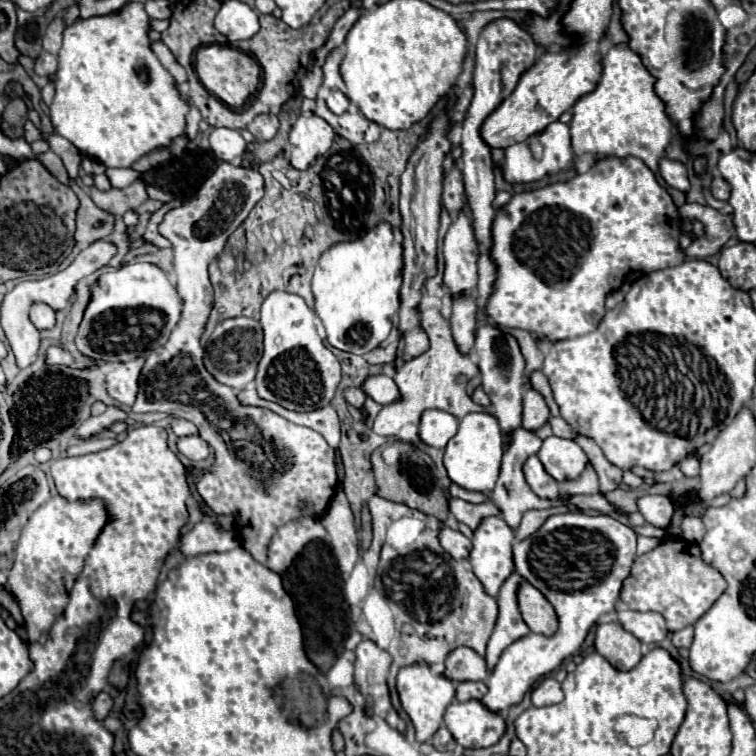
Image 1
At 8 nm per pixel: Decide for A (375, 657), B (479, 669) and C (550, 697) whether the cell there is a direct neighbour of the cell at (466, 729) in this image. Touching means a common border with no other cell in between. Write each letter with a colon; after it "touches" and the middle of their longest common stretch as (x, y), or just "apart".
A: apart
B: apart
C: apart

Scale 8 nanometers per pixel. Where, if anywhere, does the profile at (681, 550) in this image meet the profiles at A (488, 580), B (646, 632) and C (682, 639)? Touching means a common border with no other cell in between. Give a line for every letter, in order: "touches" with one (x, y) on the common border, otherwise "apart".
A: apart
B: touches (656, 612)
C: touches (681, 628)

